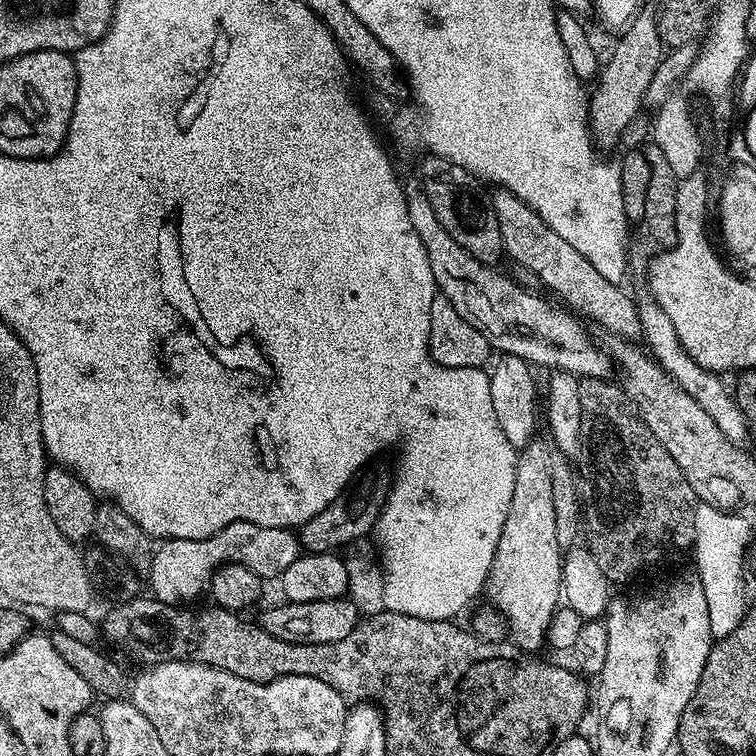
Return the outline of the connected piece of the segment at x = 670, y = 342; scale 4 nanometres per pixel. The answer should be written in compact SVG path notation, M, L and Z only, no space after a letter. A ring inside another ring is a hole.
M654 302L647 303L639 305L639 312L643 330L642 340L652 359L664 367L666 374L670 374L670 378L674 378L674 382L678 382L678 386L682 386L682 390L686 390L686 394L690 394L690 398L694 398L694 402L698 402L698 406L702 406L702 410L710 414L710 418L714 418L714 422L718 424L718 430L722 430L726 438L730 438L735 444L743 445L750 431L750 425L742 414L742 410L738 410L736 397L730 391L729 385L727 388L720 381L723 379L717 373L698 366L698 362L694 362L694 358L686 354L678 338L678 332L674 330L674 324L670 322L670 318L666 318L666 312L662 310L662 306Z

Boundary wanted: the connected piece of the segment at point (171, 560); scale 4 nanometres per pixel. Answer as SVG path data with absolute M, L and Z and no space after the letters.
M232 522L204 539L170 539L154 551L148 571L151 595L164 605L184 606L209 591L213 574L224 564L246 566L260 579L277 579L302 554L300 540L289 528L258 526L254 522Z

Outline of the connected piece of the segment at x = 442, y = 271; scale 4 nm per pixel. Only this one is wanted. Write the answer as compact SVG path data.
M412 178L404 184L404 197L406 208L410 210L410 222L414 222L414 230L418 238L422 238L422 246L426 246L424 257L430 258L433 285L439 295L445 296L450 306L458 310L458 314L468 319L470 326L486 337L497 353L517 356L537 369L569 372L581 378L602 380L611 377L611 372L613 375L611 356L588 337L587 330L580 325L579 315L563 307L555 308L540 296L531 296L522 285L503 276L499 267L483 264L462 250L462 246L446 234L446 226L438 222L434 206L430 206L430 198L426 198L419 179Z

